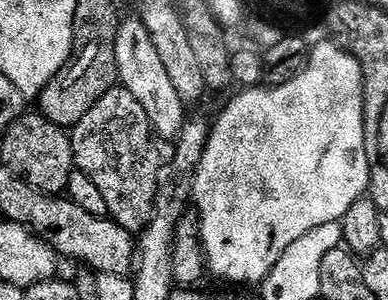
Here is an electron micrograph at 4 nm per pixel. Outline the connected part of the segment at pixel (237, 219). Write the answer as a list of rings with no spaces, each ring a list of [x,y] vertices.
[[[338,42],[320,43],[311,48],[308,66],[298,77],[279,85],[261,85],[241,90],[224,107],[220,120],[211,124],[208,141],[202,153],[201,165],[194,172],[191,180],[191,198],[194,200],[198,212],[198,230],[200,232],[200,246],[204,248],[204,258],[207,266],[220,279],[228,283],[256,283],[263,284],[264,279],[272,272],[274,265],[288,249],[298,241],[298,237],[306,237],[314,229],[327,223],[340,223],[344,214],[358,200],[365,198],[372,181],[372,160],[368,158],[368,142],[364,132],[364,96],[366,94],[366,80],[360,61],[351,51],[345,51]]]

